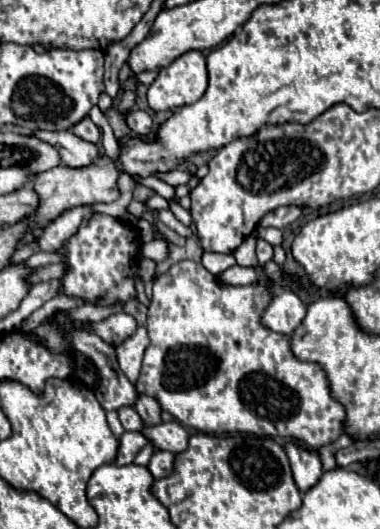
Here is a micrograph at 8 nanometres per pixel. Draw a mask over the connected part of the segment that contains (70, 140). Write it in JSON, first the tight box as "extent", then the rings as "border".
{"extent":[34,131,98,167],"border":[[[34,131],[34,137],[50,143],[58,149],[62,163],[68,167],[86,167],[94,155],[98,155],[98,147],[94,143],[88,143],[84,139],[78,139],[72,131]]]}

